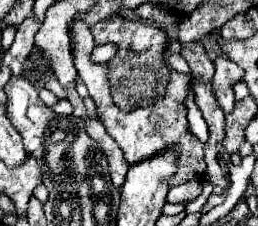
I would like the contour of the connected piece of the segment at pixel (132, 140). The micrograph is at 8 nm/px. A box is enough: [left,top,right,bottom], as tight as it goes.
[73,20,205,188]

